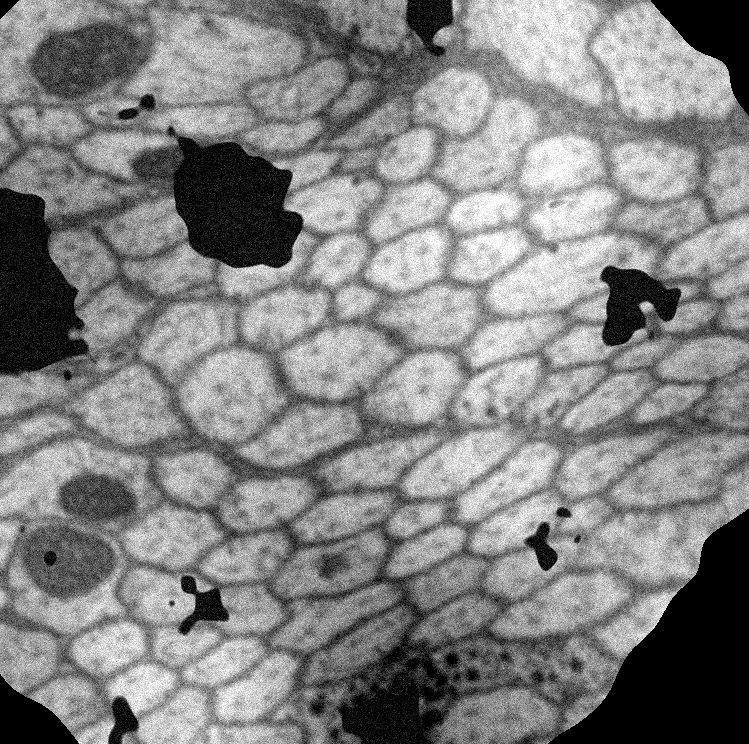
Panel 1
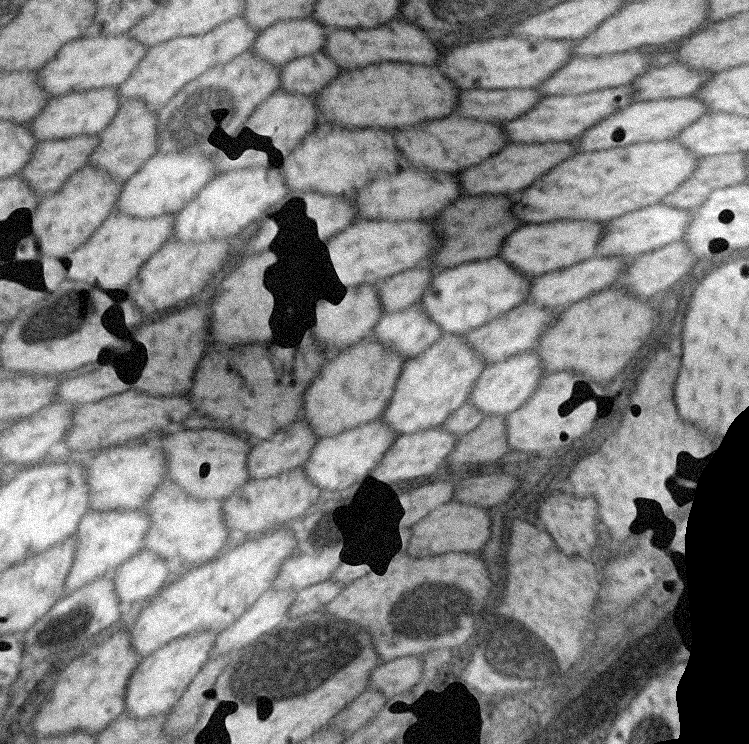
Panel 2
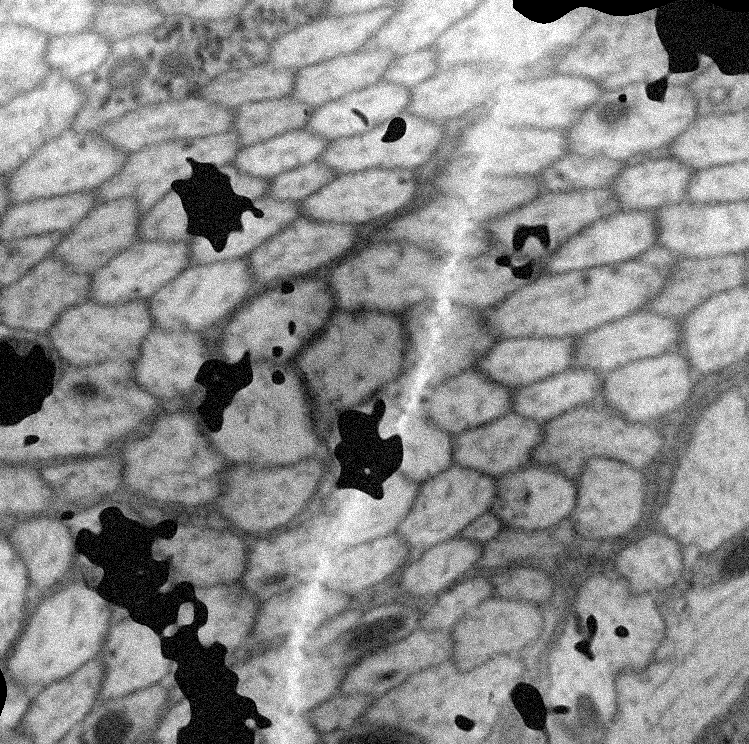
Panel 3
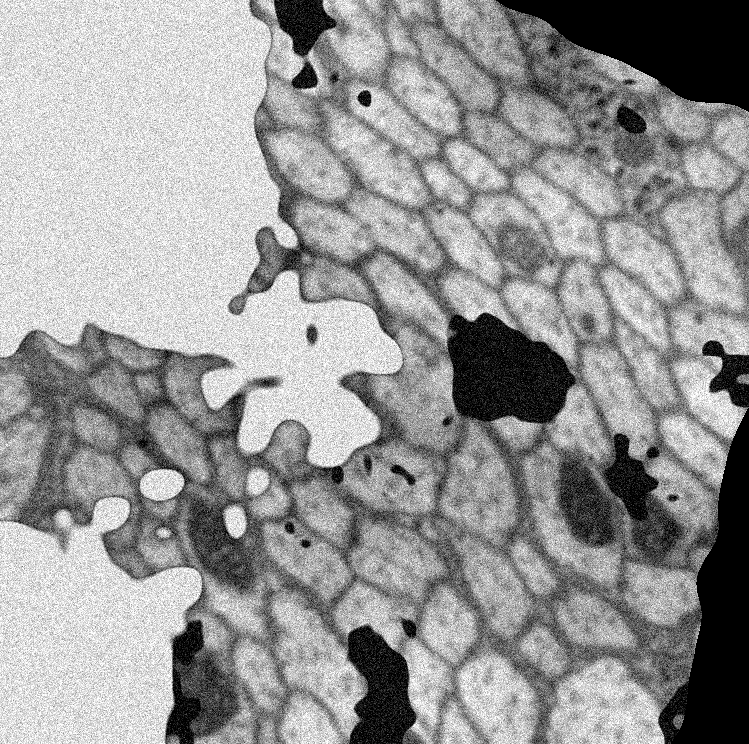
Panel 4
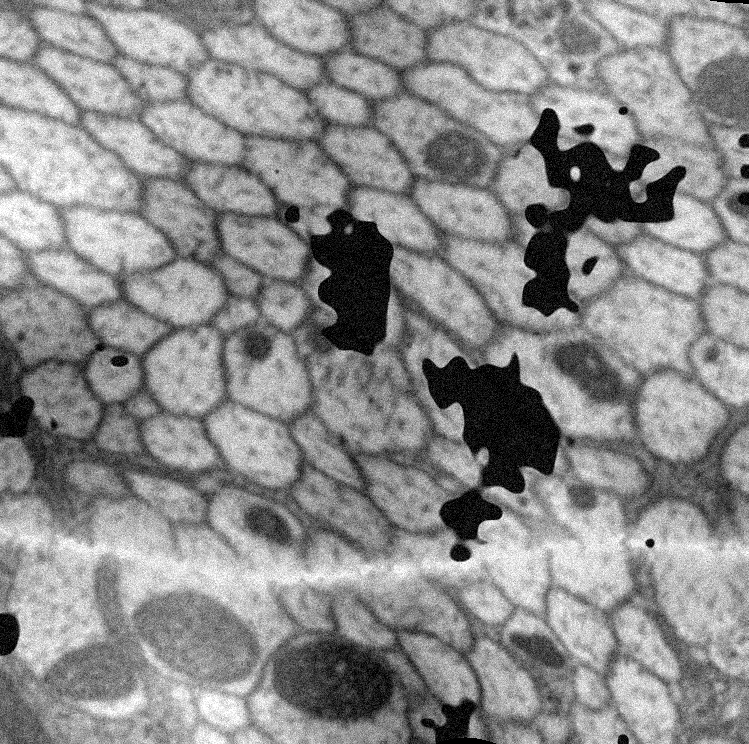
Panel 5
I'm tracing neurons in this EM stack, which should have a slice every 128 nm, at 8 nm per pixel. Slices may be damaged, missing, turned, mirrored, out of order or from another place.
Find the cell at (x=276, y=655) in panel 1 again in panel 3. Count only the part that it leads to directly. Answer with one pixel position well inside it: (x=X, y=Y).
(x=65, y=164)

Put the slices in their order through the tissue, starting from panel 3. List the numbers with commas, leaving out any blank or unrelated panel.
3, 1, 4, 2, 5

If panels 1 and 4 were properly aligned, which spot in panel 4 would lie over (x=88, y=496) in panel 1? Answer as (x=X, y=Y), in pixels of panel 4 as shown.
(x=594, y=526)

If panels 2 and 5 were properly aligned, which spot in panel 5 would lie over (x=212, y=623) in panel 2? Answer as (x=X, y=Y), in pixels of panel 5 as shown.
(x=427, y=640)

